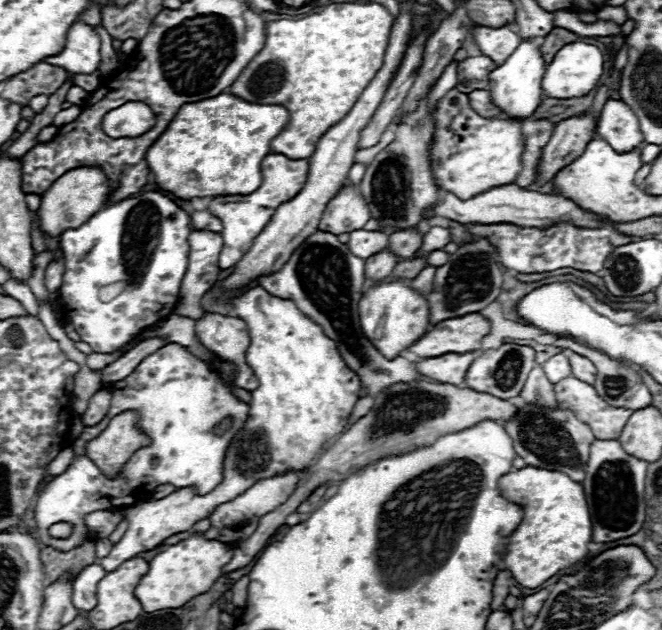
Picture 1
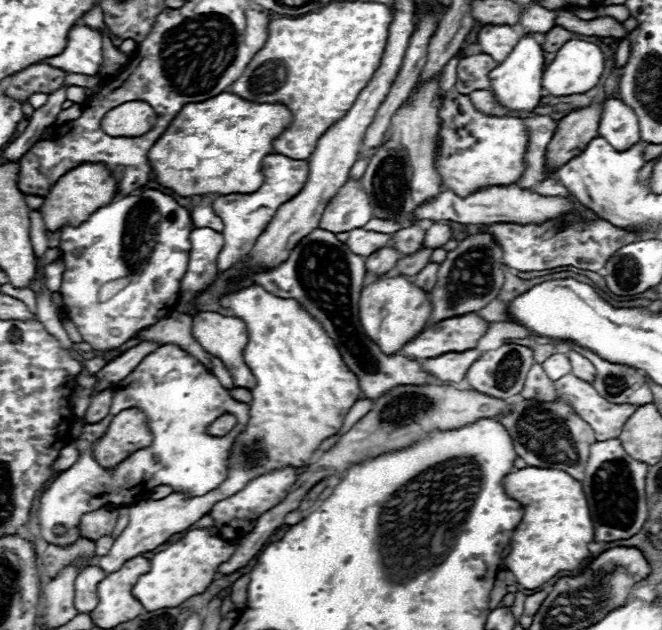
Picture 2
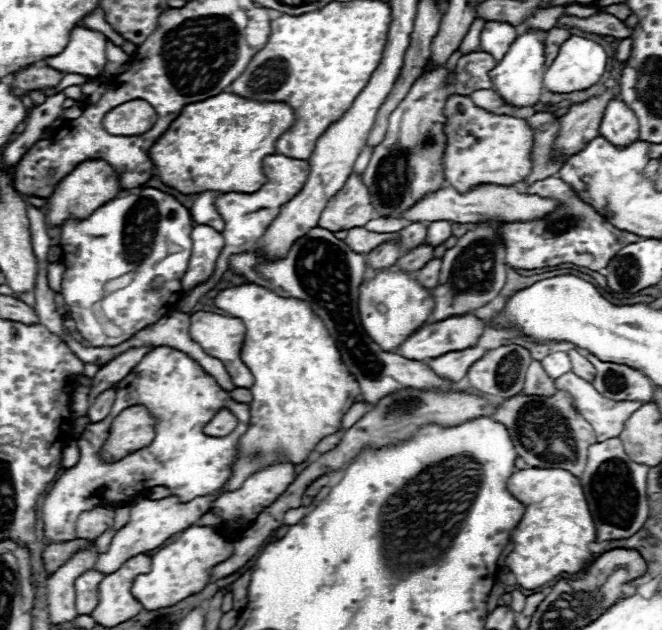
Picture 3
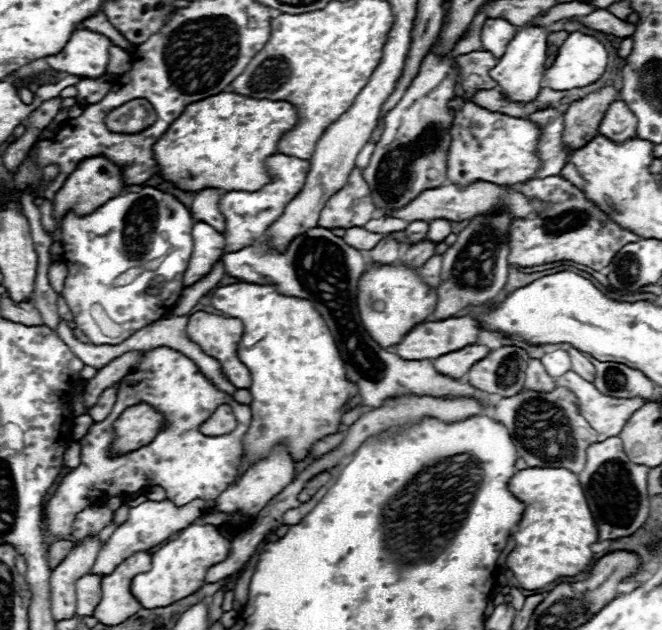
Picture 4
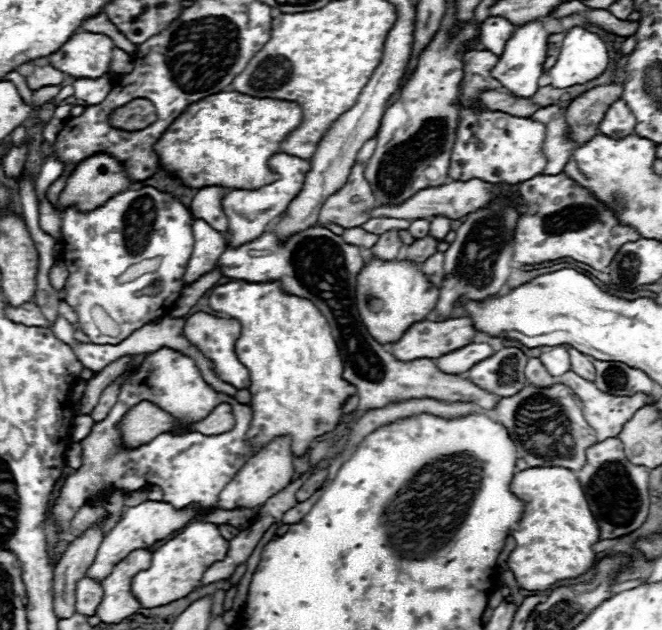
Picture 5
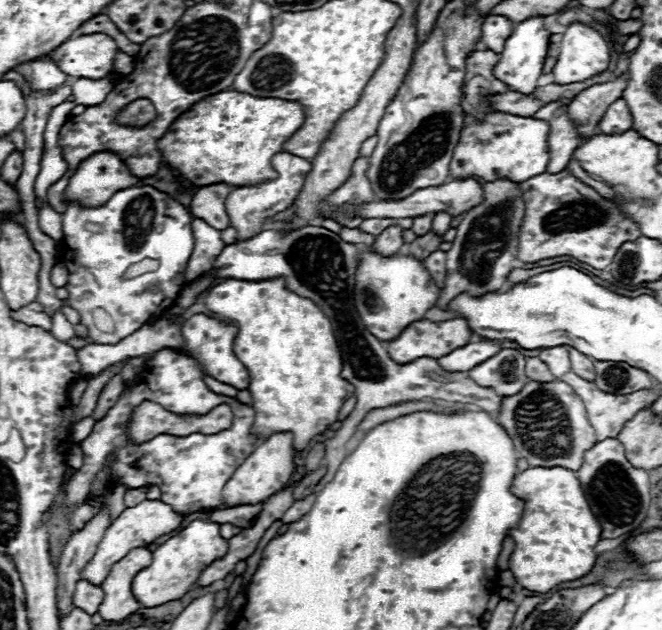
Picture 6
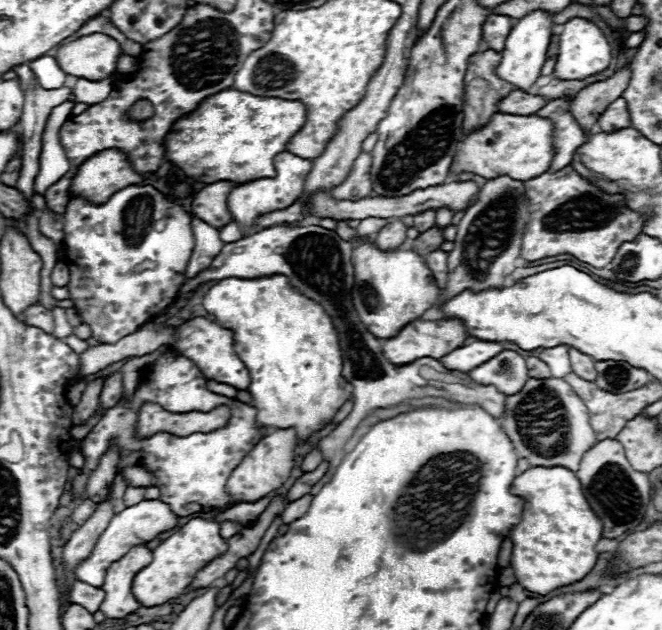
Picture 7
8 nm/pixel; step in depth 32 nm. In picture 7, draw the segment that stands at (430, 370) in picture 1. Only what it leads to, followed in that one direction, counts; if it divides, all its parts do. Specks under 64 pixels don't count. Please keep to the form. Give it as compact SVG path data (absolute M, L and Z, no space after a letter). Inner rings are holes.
M470 342L462 348L452 350L450 354L440 358L440 364L444 364L444 368L456 368L458 372L468 372L480 364L484 364L486 360L490 360L492 356L500 354L504 348L498 342Z

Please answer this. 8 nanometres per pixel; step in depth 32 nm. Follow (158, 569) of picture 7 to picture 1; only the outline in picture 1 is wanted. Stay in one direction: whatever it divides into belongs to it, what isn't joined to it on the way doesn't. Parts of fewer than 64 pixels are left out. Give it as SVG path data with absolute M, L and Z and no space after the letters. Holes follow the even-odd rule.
M194 534L174 546L168 546L150 560L150 570L142 576L134 594L140 600L144 612L156 612L164 608L180 608L194 596L208 592L222 576L224 564L232 558L232 548L218 540L204 540L204 534Z

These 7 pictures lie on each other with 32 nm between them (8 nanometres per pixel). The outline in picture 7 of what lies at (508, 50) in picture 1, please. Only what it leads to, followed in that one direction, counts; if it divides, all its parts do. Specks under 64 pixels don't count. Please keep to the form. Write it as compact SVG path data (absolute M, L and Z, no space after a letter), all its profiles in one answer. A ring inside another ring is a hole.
M490 14L488 20L484 22L484 28L482 28L482 44L486 44L486 48L490 48L490 50L502 52L512 26L514 26L512 18Z

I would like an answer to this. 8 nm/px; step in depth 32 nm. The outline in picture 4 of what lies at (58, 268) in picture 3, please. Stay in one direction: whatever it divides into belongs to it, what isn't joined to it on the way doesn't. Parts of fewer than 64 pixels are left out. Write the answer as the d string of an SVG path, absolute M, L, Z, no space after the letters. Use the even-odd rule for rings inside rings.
M56 262L56 264L52 264L52 268L48 270L48 280L50 280L50 284L52 284L52 288L56 290L56 292L62 292L62 286L64 286L64 278L66 278L66 268L64 268L64 264L62 262Z

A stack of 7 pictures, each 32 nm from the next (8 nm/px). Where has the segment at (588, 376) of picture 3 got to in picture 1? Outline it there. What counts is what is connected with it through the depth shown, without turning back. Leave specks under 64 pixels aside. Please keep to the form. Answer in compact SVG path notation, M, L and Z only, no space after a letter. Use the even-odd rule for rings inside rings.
M568 352L568 360L570 360L570 366L572 366L572 374L578 380L584 380L586 384L594 384L598 370L588 358L584 358L584 356L576 354L576 352Z

